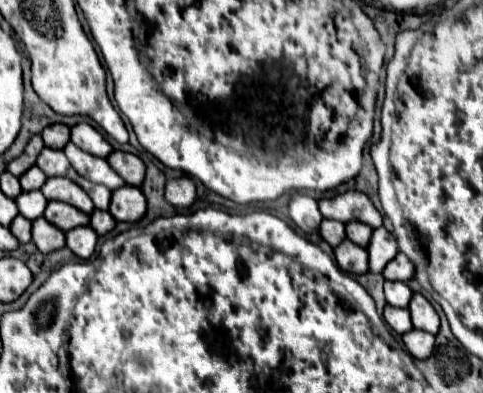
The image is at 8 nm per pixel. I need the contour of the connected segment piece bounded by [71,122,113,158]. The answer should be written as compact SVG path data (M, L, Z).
M77 124L71 128L71 142L75 146L81 146L81 150L89 152L89 154L97 154L97 156L107 156L109 152L113 152L111 144L101 136L101 132L97 132L91 124Z

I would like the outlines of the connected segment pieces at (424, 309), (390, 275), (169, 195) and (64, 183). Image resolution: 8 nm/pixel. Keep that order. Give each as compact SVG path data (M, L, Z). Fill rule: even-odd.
M413 294L411 302L409 302L409 312L411 312L411 320L413 320L413 328L437 334L439 332L439 314L435 312L435 308L431 306L431 302L423 296L423 294Z
M397 254L383 270L383 276L387 280L401 280L407 282L413 278L413 262L409 262L409 258L405 258L405 254Z
M181 176L177 180L167 180L165 184L165 200L175 208L187 208L195 202L195 184L189 176Z
M47 178L45 186L41 186L41 192L47 200L61 200L67 202L79 210L83 210L85 214L91 214L95 210L91 198L85 194L85 190L71 182L69 178Z

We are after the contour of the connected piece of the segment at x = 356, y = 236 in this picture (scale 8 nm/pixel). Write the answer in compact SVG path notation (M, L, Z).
M349 222L349 224L345 224L345 232L347 232L347 238L351 242L355 242L361 248L367 248L369 238L373 234L373 228L367 224L361 224L361 222Z

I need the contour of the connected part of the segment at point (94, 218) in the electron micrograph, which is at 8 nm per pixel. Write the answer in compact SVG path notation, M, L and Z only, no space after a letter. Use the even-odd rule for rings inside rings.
M95 210L91 214L91 226L93 230L99 234L99 236L105 236L107 232L111 232L115 228L115 220L109 212L103 212L103 210Z

